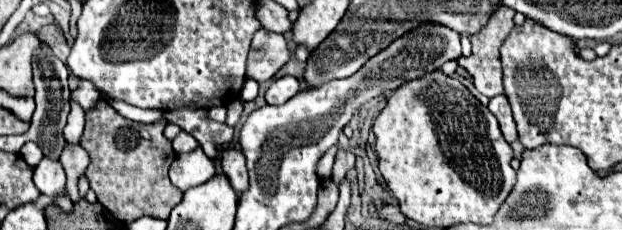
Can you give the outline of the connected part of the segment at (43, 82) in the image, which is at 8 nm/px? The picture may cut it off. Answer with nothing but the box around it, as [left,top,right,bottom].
[23,43,71,159]

